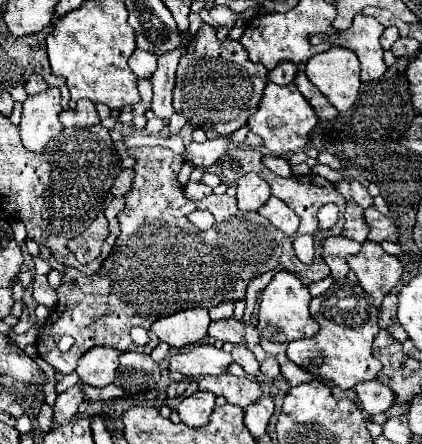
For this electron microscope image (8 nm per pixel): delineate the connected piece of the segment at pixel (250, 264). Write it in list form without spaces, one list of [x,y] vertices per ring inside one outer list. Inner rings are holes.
[[[153,146],[129,148],[129,156],[135,158],[135,180],[131,190],[125,194],[125,208],[117,214],[121,236],[105,258],[101,270],[93,276],[85,276],[83,272],[65,266],[61,272],[61,286],[55,290],[59,302],[39,328],[35,348],[39,356],[61,374],[71,374],[77,360],[93,346],[109,346],[119,352],[141,350],[143,354],[151,354],[159,344],[159,338],[151,332],[151,324],[157,318],[187,308],[211,310],[221,302],[243,300],[247,284],[255,276],[279,266],[285,266],[306,286],[329,276],[329,267],[321,258],[321,238],[341,232],[347,200],[327,178],[317,174],[281,178],[263,166],[259,148],[243,148],[237,152],[241,168],[235,172],[235,178],[247,172],[259,174],[271,186],[273,196],[281,198],[297,212],[301,218],[299,234],[311,234],[315,238],[315,260],[307,266],[293,252],[293,236],[285,236],[275,230],[273,224],[263,216],[257,216],[257,212],[239,210],[235,198],[227,194],[211,194],[203,200],[187,200],[183,186],[177,180],[183,164],[181,154]],[[327,202],[335,202],[339,206],[339,220],[331,230],[323,232],[317,224],[317,210]],[[203,208],[209,208],[215,216],[215,224],[209,230],[193,230],[187,214]],[[73,282],[77,282],[77,290],[71,288]],[[133,326],[143,326],[149,332],[151,342],[147,346],[139,348],[133,344],[129,336]]]

